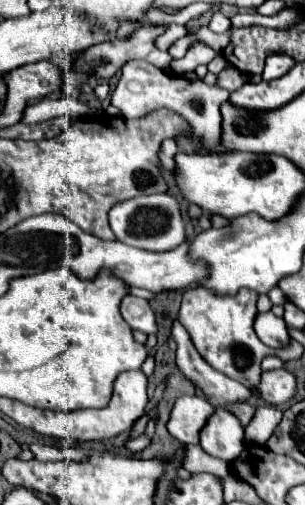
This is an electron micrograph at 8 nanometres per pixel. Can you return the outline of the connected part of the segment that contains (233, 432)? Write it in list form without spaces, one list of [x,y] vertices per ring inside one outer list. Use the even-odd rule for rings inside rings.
[[[216,409],[202,427],[200,445],[212,457],[230,463],[244,449],[244,427],[232,413]]]

